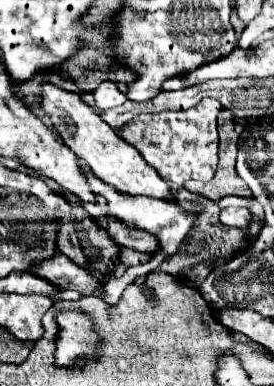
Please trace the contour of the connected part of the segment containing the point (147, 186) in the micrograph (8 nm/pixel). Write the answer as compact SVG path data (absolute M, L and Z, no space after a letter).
M43 81L39 83L43 89L41 95L41 109L45 113L49 113L49 117L53 119L53 127L57 131L61 129L69 129L69 143L65 143L79 159L83 159L91 171L105 183L109 183L111 187L115 187L121 193L127 195L149 195L149 197L161 197L161 199L173 199L169 185L157 175L157 171L153 167L149 167L141 155L135 151L133 145L125 143L125 139L121 139L115 129L105 123L97 111L93 111L93 107L89 107L79 93L73 91L65 91L57 85L53 85L51 81Z

